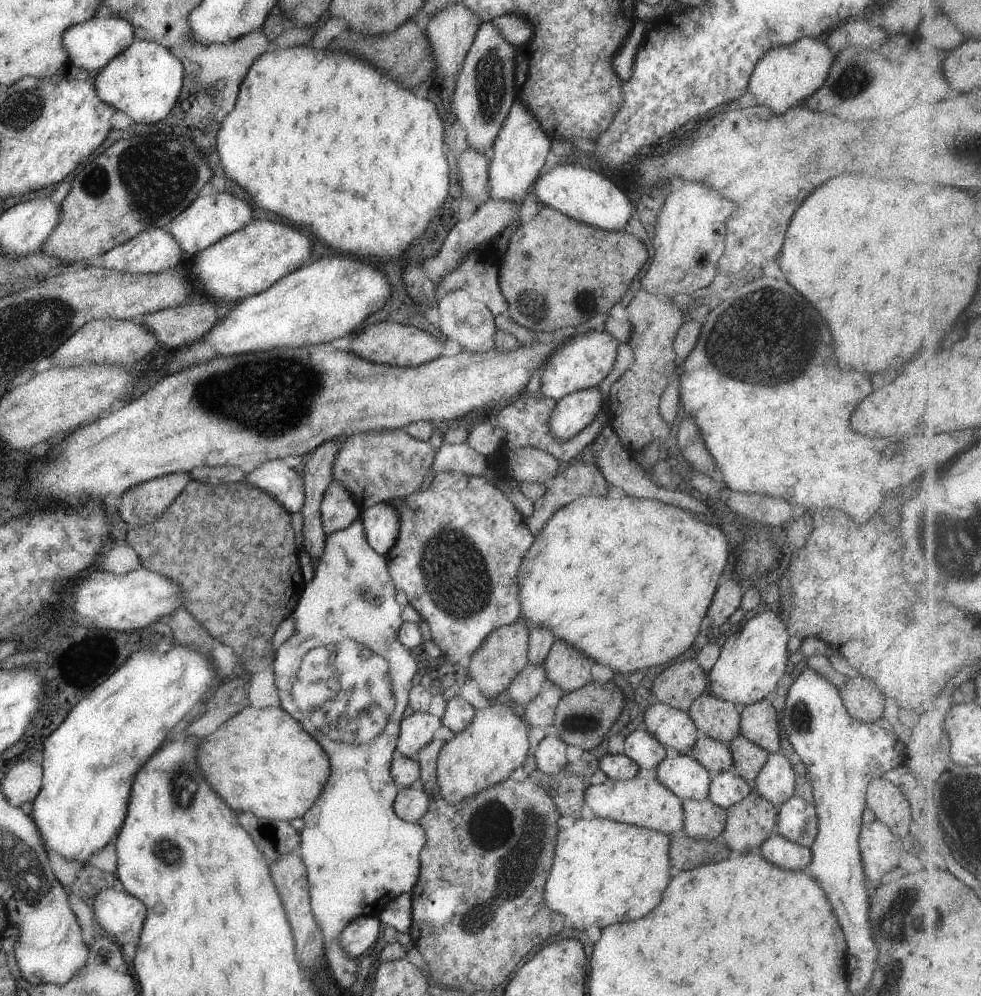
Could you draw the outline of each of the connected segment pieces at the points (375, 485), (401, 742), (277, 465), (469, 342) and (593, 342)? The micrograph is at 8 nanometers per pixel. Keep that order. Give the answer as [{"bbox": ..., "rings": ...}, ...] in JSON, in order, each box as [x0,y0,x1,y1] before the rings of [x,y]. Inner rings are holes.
[{"bbox":[332,428,435,512],"rings":[[[375,428],[344,438],[333,460],[332,479],[345,486],[361,512],[379,502],[416,492],[433,464],[435,450],[428,441],[415,440],[402,428]]]},{"bbox":[396,712,441,758],"rings":[[[413,712],[403,718],[399,724],[396,750],[407,758],[415,758],[415,754],[432,742],[433,732],[441,725],[440,719],[427,712]]]},{"bbox":[244,459,304,514],"rings":[[[274,459],[259,465],[245,476],[244,482],[257,486],[279,502],[287,513],[299,514],[303,506],[304,488],[297,470]]]},{"bbox":[436,290,495,354],"rings":[[[463,290],[449,292],[447,296],[438,298],[436,305],[439,315],[439,330],[445,338],[457,342],[463,350],[483,354],[489,348],[494,348],[493,334],[495,326],[494,316],[489,314],[487,318],[475,318],[471,324],[467,324],[467,318],[471,314],[471,302],[469,296]]]},{"bbox":[538,331,618,401],"rings":[[[588,331],[587,333],[573,335],[571,340],[567,340],[561,348],[557,348],[547,358],[547,362],[543,364],[543,370],[540,370],[541,384],[539,384],[538,394],[544,398],[557,401],[574,391],[597,388],[601,380],[613,368],[618,344],[613,336],[604,331]]]}]

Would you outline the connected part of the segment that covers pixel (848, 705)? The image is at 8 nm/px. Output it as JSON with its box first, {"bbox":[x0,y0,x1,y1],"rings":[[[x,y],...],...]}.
{"bbox":[839,676,889,723],"rings":[[[859,676],[846,678],[839,687],[842,705],[853,720],[872,723],[881,716],[883,706],[889,704],[883,692],[872,680]]]}

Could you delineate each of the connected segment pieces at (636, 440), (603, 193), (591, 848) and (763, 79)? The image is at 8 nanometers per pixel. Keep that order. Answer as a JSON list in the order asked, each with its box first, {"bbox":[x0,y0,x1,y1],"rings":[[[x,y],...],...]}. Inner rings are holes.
[{"bbox":[605,288,685,455],"rings":[[[640,288],[624,309],[628,314],[628,322],[632,326],[627,344],[633,352],[633,361],[623,375],[611,384],[609,394],[605,399],[605,411],[609,418],[608,425],[615,432],[621,446],[627,450],[627,453],[633,455],[639,453],[651,440],[659,440],[659,444],[662,445],[669,434],[669,425],[659,415],[658,403],[661,394],[676,374],[676,356],[672,344],[677,329],[685,320],[681,309],[673,306],[670,298],[667,294],[651,294]]]},{"bbox":[532,161,631,231],"rings":[[[572,161],[538,175],[532,185],[539,206],[554,208],[582,224],[607,231],[622,231],[631,218],[631,202],[623,191],[598,171],[573,165]]]},{"bbox":[543,817,673,931],"rings":[[[598,817],[591,818],[591,820],[575,819],[575,822],[569,826],[569,828],[561,829],[556,835],[552,864],[543,888],[543,898],[545,898],[547,908],[565,916],[566,923],[571,924],[572,928],[584,931],[589,926],[595,926],[601,929],[614,923],[627,923],[631,920],[638,920],[641,916],[645,916],[645,914],[661,900],[661,892],[663,892],[663,888],[667,886],[673,873],[669,864],[669,841],[670,839],[667,834],[657,832],[657,830],[648,830],[647,828]]]},{"bbox":[746,37,834,115],"rings":[[[801,37],[790,45],[765,52],[755,63],[746,92],[773,115],[783,114],[795,103],[803,103],[823,84],[834,57],[823,38]]]}]

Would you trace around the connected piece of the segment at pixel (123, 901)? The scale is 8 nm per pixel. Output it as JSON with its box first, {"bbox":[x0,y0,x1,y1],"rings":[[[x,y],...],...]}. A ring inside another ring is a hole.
{"bbox":[91,887,145,948],"rings":[[[111,887],[103,888],[95,894],[93,898],[93,906],[91,911],[93,912],[93,919],[97,922],[98,927],[108,932],[113,936],[113,940],[117,942],[122,948],[124,944],[137,944],[137,938],[139,938],[139,930],[141,930],[141,924],[145,919],[145,908],[143,904],[139,904],[139,900],[136,900],[131,894],[127,894],[121,890],[117,892]]]}

